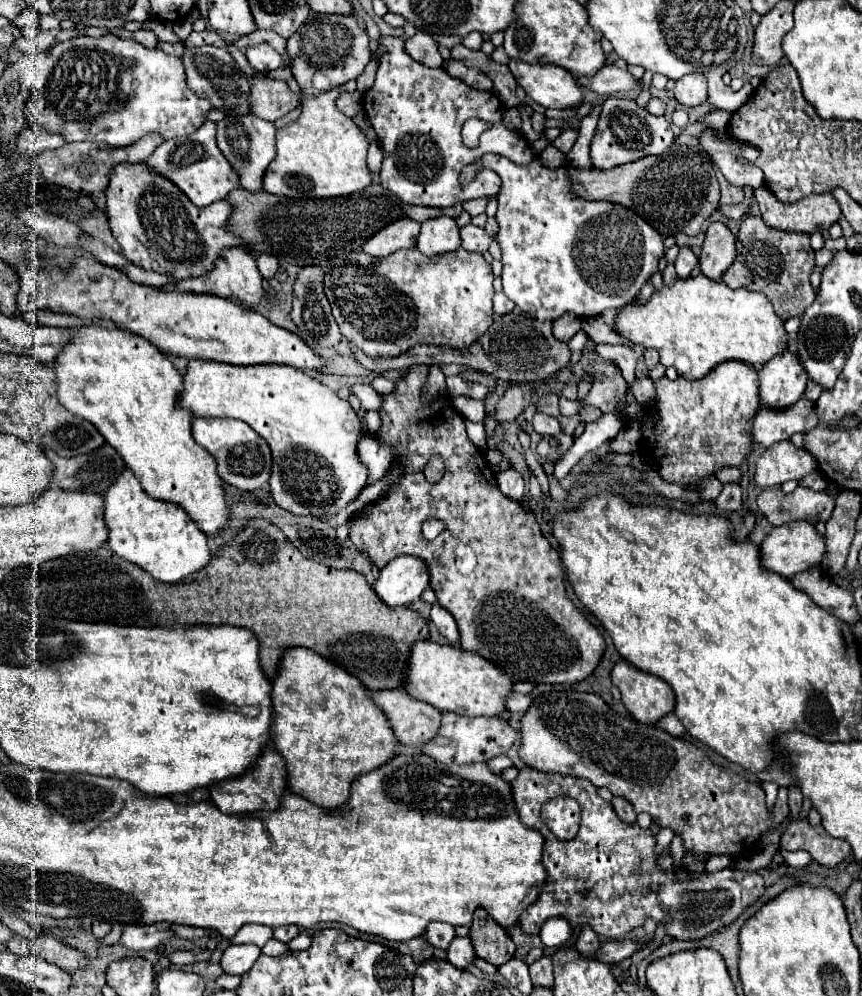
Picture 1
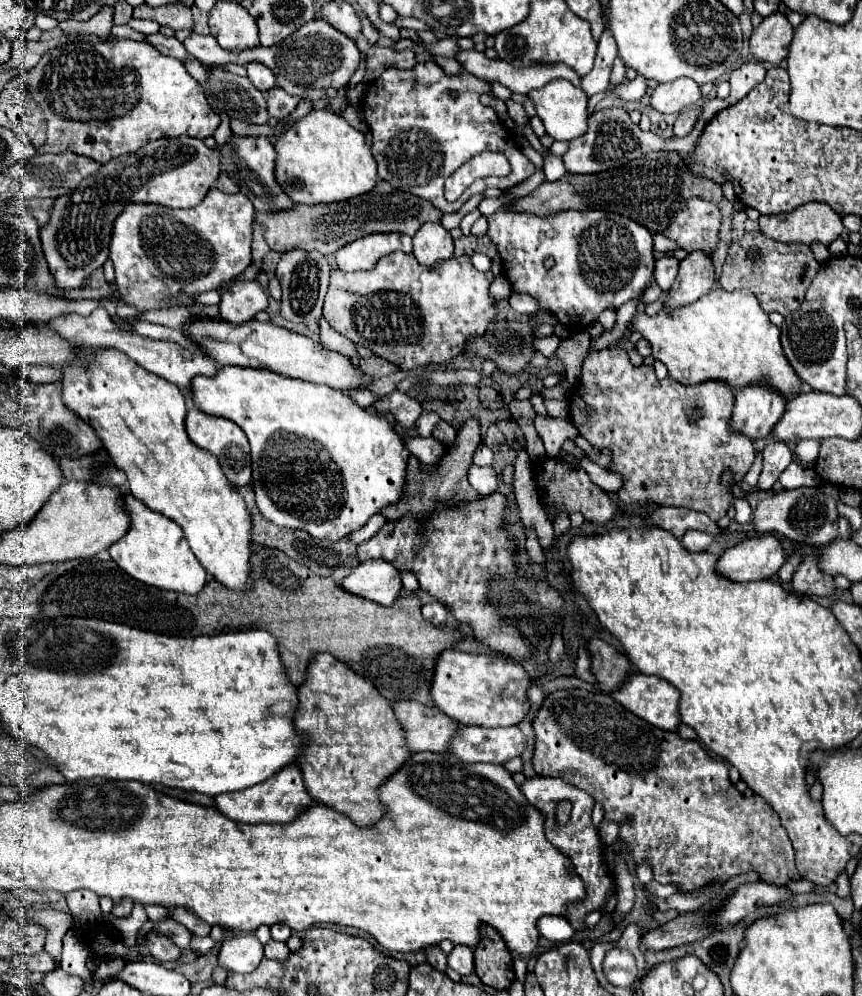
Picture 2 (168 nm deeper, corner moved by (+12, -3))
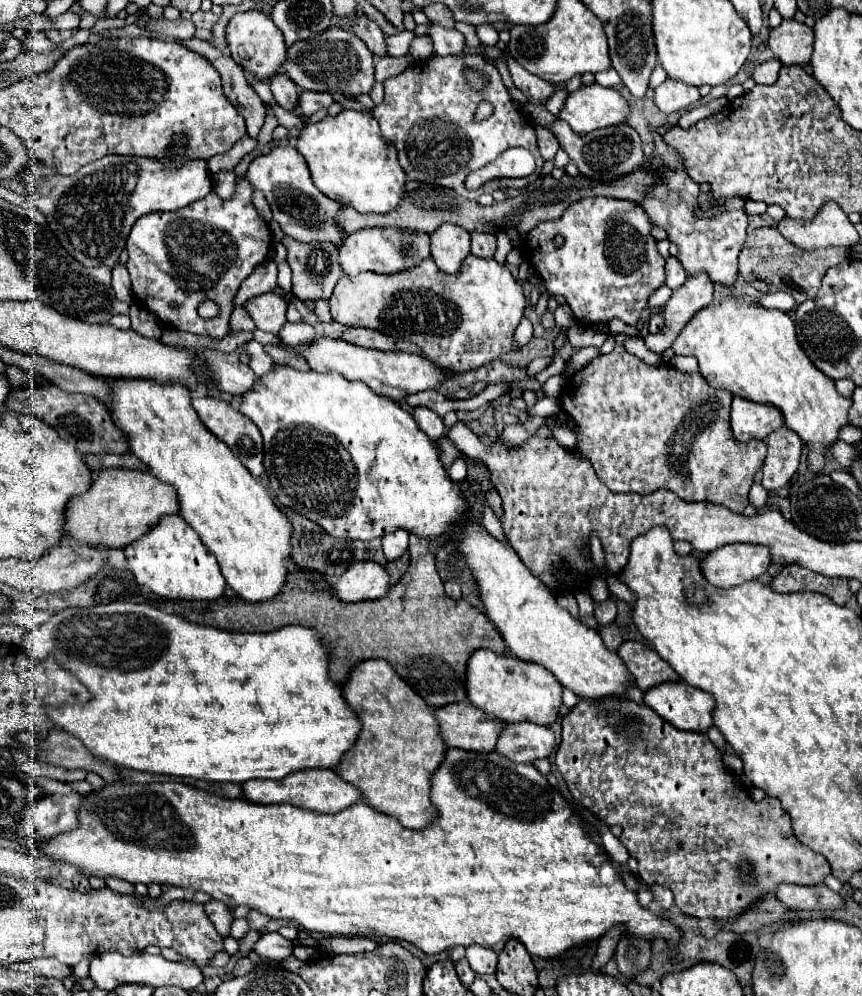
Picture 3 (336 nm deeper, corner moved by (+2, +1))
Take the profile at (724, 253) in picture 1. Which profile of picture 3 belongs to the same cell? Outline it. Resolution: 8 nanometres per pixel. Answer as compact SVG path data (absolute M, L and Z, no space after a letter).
M708 273L690 275L680 289L672 291L672 297L664 309L666 325L660 333L644 337L646 347L652 349L654 353L666 351L678 337L680 329L694 317L694 313L712 303L712 293L714 293L714 283L708 277Z

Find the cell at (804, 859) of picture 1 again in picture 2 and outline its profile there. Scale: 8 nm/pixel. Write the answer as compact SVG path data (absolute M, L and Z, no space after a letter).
M800 879L797 881L789 881L787 887L794 893L810 893L814 891L816 885L805 879Z

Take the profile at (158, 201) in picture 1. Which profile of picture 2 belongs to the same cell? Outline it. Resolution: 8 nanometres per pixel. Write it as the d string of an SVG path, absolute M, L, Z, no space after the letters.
M216 187L204 197L202 203L190 209L168 209L162 205L128 205L114 223L110 241L110 259L116 269L116 287L122 299L138 311L164 309L168 299L184 293L196 297L234 279L252 261L252 219L254 207L244 193L222 193Z

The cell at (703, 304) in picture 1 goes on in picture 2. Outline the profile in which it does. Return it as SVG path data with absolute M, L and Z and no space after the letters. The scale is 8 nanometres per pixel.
M712 289L696 303L678 307L666 315L660 311L656 317L636 313L632 331L640 331L652 345L654 359L668 367L668 373L682 385L698 385L706 381L722 381L730 387L768 385L774 387L786 401L800 395L802 379L786 361L780 345L780 329L770 323L768 315L758 305L750 291L724 291Z

